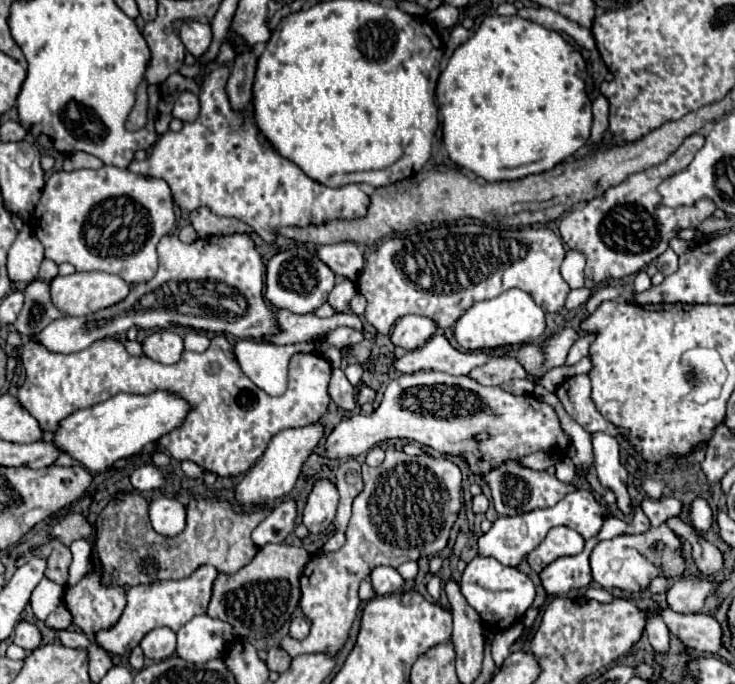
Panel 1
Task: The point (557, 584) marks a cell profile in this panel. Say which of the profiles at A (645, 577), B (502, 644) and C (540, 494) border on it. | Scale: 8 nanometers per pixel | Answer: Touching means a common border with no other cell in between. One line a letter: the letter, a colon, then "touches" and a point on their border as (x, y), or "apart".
A: touches (591, 570)
B: apart
C: apart

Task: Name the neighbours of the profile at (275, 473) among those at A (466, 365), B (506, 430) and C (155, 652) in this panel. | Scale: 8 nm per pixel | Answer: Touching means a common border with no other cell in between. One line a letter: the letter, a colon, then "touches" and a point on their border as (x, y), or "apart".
A: apart
B: touches (320, 440)
C: apart

